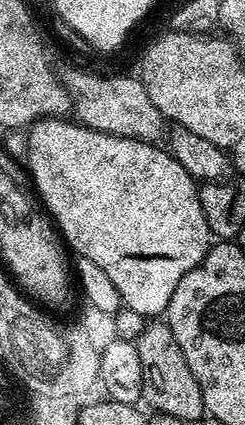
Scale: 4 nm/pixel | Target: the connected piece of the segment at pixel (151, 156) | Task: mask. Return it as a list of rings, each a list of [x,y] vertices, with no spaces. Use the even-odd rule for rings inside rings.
[[[63,117],[39,119],[31,124],[26,132],[26,135],[28,134],[27,163],[31,166],[31,179],[35,182],[36,189],[39,190],[38,198],[41,203],[41,198],[43,198],[42,206],[55,226],[58,227],[66,246],[78,257],[89,257],[89,261],[93,261],[93,265],[101,268],[101,273],[107,274],[109,281],[113,281],[113,285],[117,285],[117,293],[123,299],[124,307],[136,310],[137,313],[146,317],[162,316],[173,297],[173,289],[177,289],[177,281],[181,281],[181,277],[185,277],[185,273],[189,273],[189,269],[196,267],[207,256],[207,250],[213,246],[209,221],[205,221],[205,209],[201,209],[200,184],[189,173],[185,173],[185,169],[181,169],[181,165],[175,160],[175,156],[171,154],[170,150],[163,148],[162,151],[162,146],[101,133],[92,127],[84,127],[78,121],[66,123],[67,121]]]

